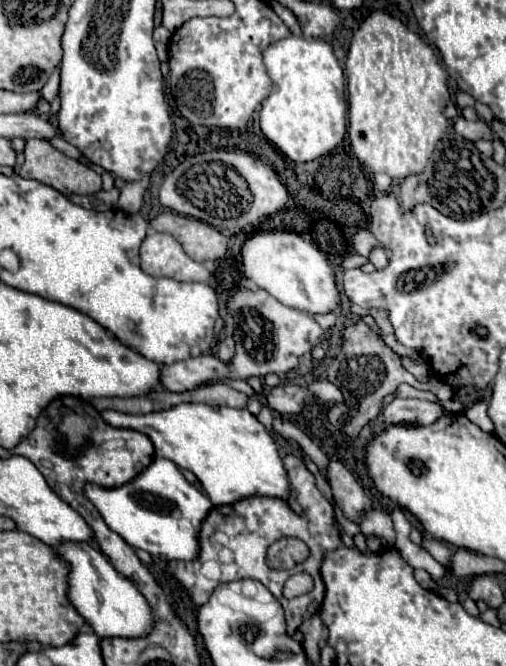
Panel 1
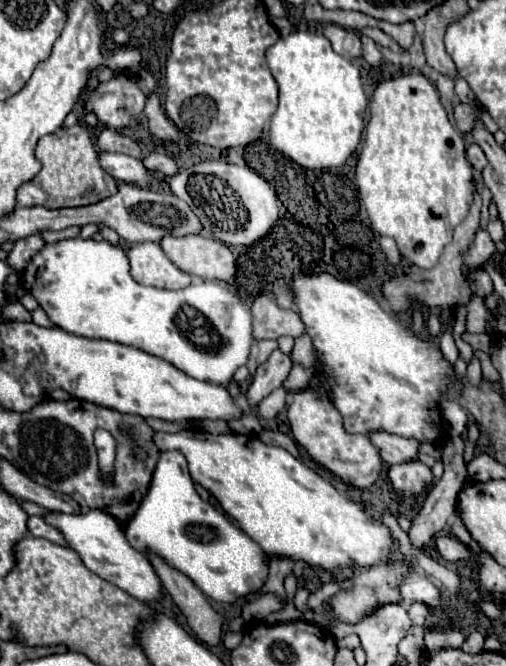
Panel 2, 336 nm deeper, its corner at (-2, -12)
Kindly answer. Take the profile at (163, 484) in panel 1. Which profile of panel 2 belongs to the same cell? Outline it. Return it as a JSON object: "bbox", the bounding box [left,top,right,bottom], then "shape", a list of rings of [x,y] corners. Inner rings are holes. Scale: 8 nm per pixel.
{"bbox":[126,452,268,602],"shape":[[[162,452],[160,460],[156,464],[150,488],[146,498],[142,500],[140,508],[132,516],[126,528],[126,540],[128,544],[148,556],[150,552],[158,552],[166,564],[172,568],[178,568],[180,572],[186,572],[190,580],[212,600],[216,602],[236,602],[238,598],[244,598],[246,594],[258,590],[266,576],[268,576],[268,556],[262,552],[262,548],[248,538],[224,512],[216,510],[210,502],[204,502],[198,492],[194,490],[194,482],[186,468],[186,458],[180,452]]]}

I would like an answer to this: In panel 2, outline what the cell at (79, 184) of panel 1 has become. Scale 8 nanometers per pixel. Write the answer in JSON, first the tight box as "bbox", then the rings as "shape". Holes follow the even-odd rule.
{"bbox":[16,124,118,208],"shape":[[[76,124],[40,138],[34,152],[38,152],[42,170],[30,182],[18,188],[16,196],[18,206],[36,206],[36,204],[46,208],[86,206],[118,192],[116,180],[100,168],[96,158],[96,146],[92,142],[90,130],[84,124]]]}

